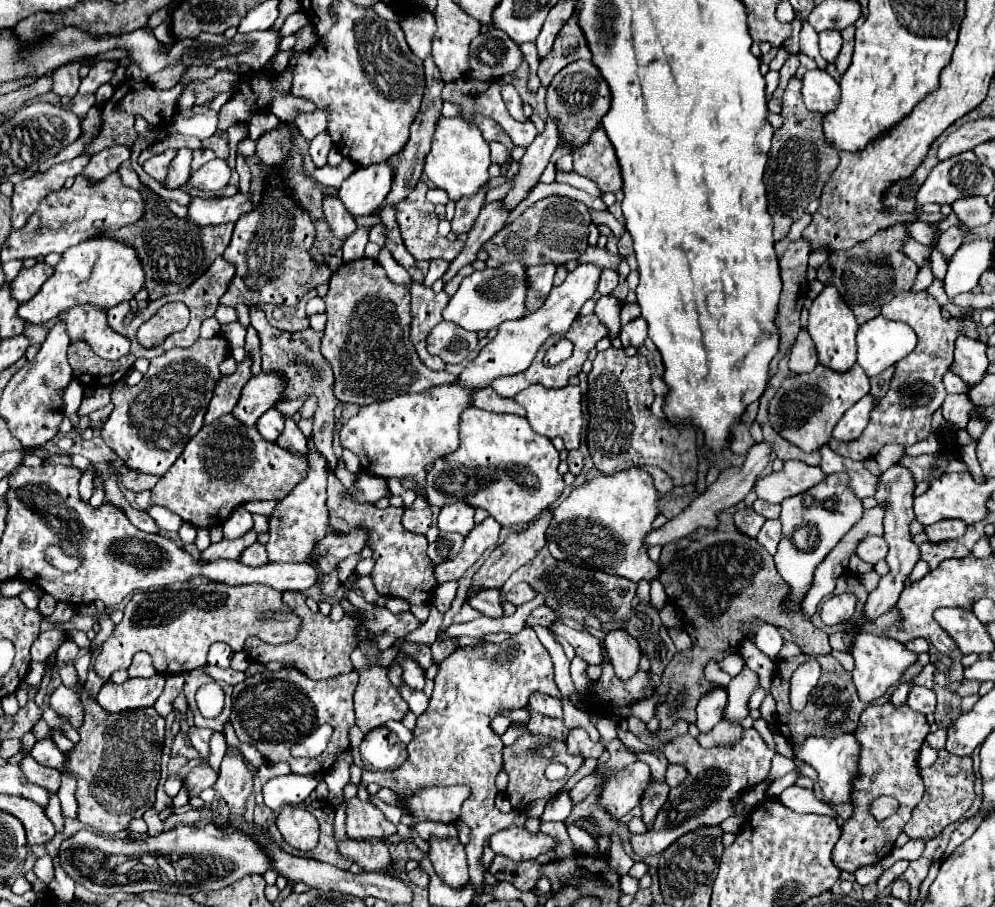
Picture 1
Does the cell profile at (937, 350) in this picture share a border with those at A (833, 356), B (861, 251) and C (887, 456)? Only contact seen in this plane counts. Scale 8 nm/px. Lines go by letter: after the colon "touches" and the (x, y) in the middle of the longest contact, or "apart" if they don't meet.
A: apart
B: touches (891, 298)
C: touches (887, 443)

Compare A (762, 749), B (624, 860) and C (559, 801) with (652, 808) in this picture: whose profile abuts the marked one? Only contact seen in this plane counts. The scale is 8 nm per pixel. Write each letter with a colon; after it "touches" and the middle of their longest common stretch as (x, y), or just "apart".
A: touches (659, 810)
B: apart
C: apart

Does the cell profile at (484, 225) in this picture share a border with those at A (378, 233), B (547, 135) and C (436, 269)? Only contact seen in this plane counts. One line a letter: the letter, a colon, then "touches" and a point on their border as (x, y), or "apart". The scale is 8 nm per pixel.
A: apart
B: touches (504, 206)
C: touches (446, 270)

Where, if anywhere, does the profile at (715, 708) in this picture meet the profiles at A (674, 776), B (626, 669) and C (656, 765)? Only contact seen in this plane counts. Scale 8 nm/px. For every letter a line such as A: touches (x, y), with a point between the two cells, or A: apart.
A: apart
B: apart
C: apart

